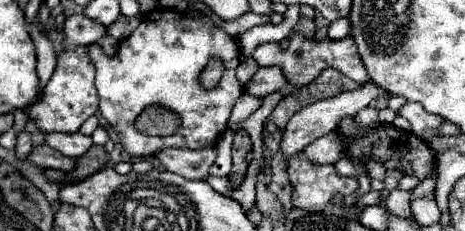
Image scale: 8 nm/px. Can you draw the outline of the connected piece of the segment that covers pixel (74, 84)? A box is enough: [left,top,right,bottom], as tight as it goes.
[29,48,97,132]

